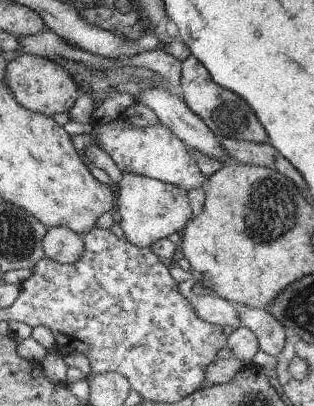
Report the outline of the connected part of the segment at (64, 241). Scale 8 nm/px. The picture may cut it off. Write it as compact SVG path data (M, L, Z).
M51 227L51 229L47 229L41 245L43 245L45 259L57 261L59 265L75 263L85 251L83 237L75 231L71 231L69 227Z

